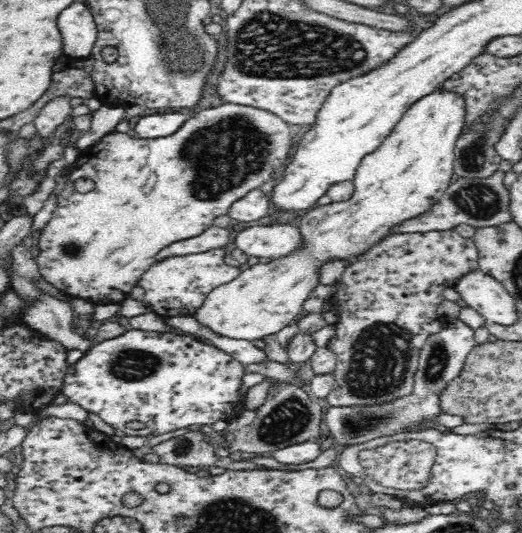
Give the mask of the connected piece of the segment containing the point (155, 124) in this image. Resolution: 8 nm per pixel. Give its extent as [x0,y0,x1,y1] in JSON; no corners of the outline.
[134,113,188,139]

